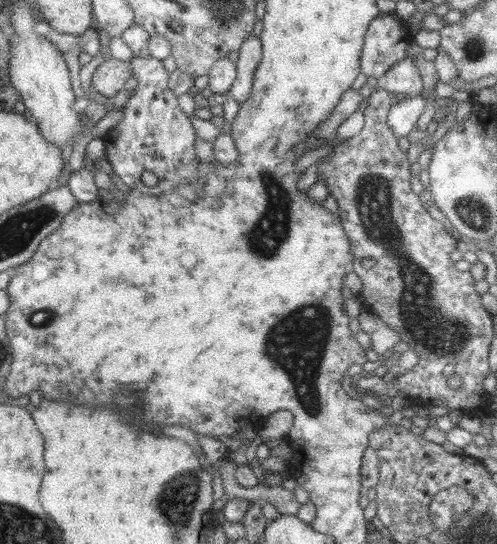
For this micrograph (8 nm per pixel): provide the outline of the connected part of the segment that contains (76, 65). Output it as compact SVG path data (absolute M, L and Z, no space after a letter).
M50 30L45 35L50 43L54 43L54 46L61 52L62 57L66 61L67 68L70 74L70 80L73 85L74 96L76 99L83 97L84 91L82 91L82 85L80 85L79 72L81 70L80 62L78 61L80 54L79 38L70 34L58 33L54 30Z

